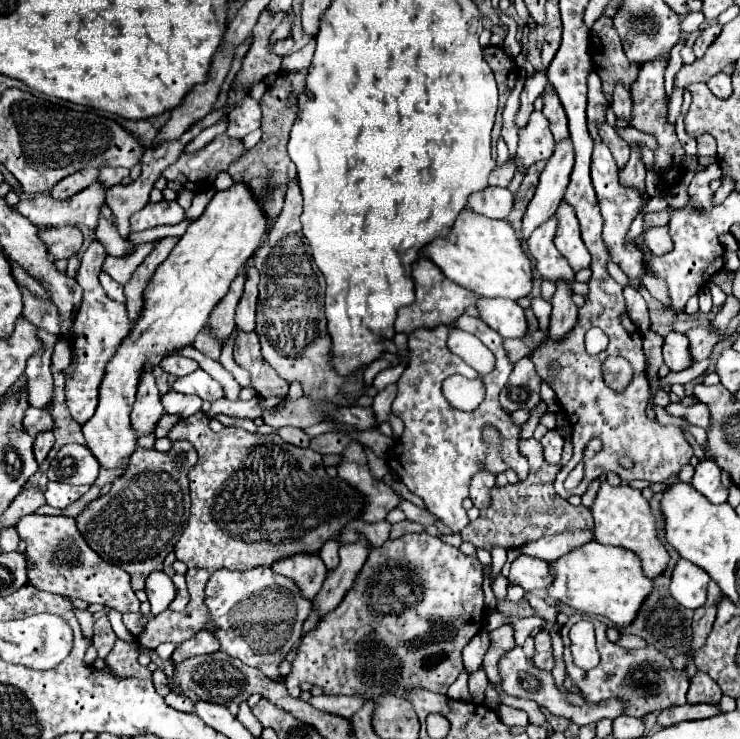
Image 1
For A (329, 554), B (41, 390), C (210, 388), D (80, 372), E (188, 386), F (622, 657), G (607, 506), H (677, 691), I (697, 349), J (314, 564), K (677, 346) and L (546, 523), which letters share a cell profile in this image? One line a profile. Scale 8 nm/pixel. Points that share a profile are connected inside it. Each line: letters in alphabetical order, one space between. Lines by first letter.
A
B
C E
D
F H
G
I
J
K
L

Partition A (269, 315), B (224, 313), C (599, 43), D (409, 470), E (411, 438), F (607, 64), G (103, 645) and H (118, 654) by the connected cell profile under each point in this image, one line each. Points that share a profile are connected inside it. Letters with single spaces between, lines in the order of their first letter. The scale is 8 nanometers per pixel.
A
B
C F
D E
G
H

